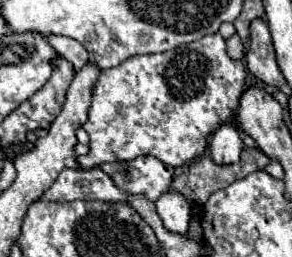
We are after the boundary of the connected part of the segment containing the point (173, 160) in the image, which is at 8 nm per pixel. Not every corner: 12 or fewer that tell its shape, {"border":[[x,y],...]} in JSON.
{"border":[[221,34],[101,72],[79,168],[181,168],[235,118]]}

